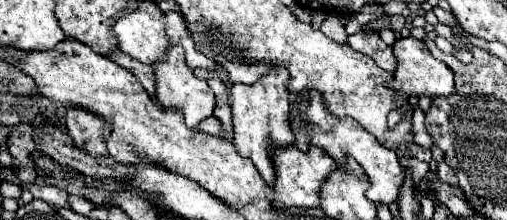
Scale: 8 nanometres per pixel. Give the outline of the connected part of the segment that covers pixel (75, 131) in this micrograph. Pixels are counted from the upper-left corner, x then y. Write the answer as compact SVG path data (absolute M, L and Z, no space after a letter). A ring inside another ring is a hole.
M67 109L65 111L67 133L75 139L75 145L93 155L105 155L105 121L97 113L85 113L85 109Z

